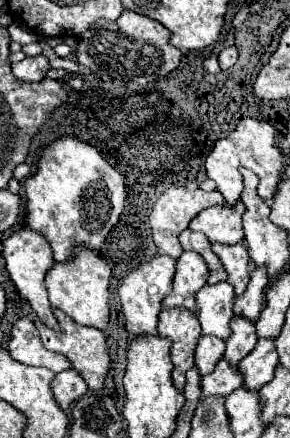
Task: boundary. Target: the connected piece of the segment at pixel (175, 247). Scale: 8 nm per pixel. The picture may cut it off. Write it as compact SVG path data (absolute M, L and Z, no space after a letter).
M170 187L168 191L164 191L160 195L160 199L154 203L152 207L152 213L148 217L150 221L150 229L152 229L152 239L156 243L156 247L160 249L160 253L166 253L174 259L178 259L182 255L182 247L178 243L178 235L190 225L190 221L204 209L208 207L214 207L214 205L224 205L224 197L220 191L202 191L202 189L196 189L196 191L188 191L184 187Z

